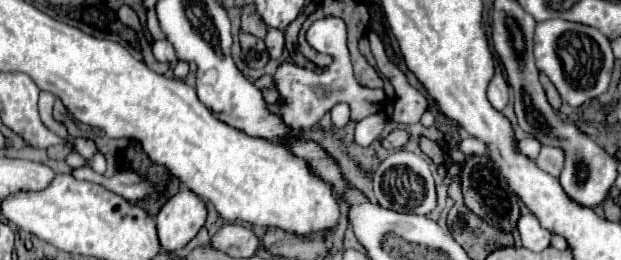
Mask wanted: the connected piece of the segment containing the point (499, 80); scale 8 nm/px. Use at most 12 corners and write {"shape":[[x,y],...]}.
{"shape":[[496,73],[488,85],[488,101],[502,111],[508,103],[508,83]]}

